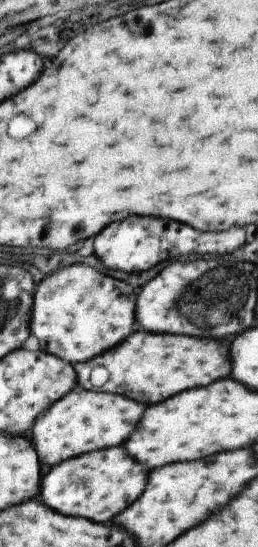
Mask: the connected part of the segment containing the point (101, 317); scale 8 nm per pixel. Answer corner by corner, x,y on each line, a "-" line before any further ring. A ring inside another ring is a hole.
77,264
73,268
65,268
57,274
51,273
48,276
45,282
37,286
30,316
31,334
39,340
40,348
45,352
57,355
71,364
84,363
85,360
91,360
105,350
115,348
133,332
139,330
139,324
135,320
135,300
137,300
138,291
130,284
101,274
93,267
87,268
85,264

